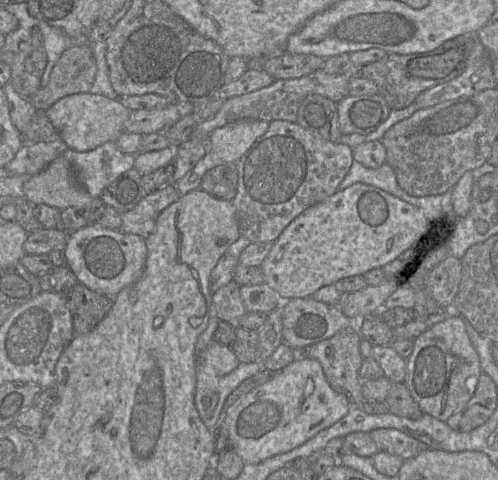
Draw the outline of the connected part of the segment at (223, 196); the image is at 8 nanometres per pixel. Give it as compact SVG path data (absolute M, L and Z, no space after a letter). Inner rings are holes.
M219 164L202 177L200 189L220 200L232 201L237 194L236 164Z

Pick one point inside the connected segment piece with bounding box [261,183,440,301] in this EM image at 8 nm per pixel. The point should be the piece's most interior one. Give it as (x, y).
(361, 228)

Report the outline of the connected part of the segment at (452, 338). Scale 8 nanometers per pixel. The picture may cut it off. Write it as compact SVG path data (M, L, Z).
M448 316L415 338L413 343L403 383L423 414L446 422L472 398L482 373L479 356L466 331L464 317Z

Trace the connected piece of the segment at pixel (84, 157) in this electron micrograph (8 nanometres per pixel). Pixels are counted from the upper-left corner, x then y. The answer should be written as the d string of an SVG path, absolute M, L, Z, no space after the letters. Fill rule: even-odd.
M116 141L84 152L68 148L62 156L72 164L78 183L93 198L100 197L106 186L134 168L135 163L135 155L121 151Z

